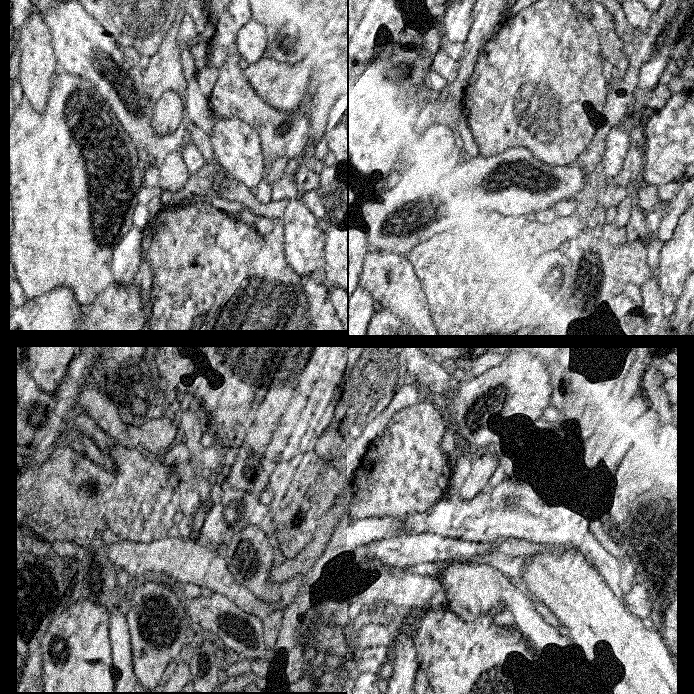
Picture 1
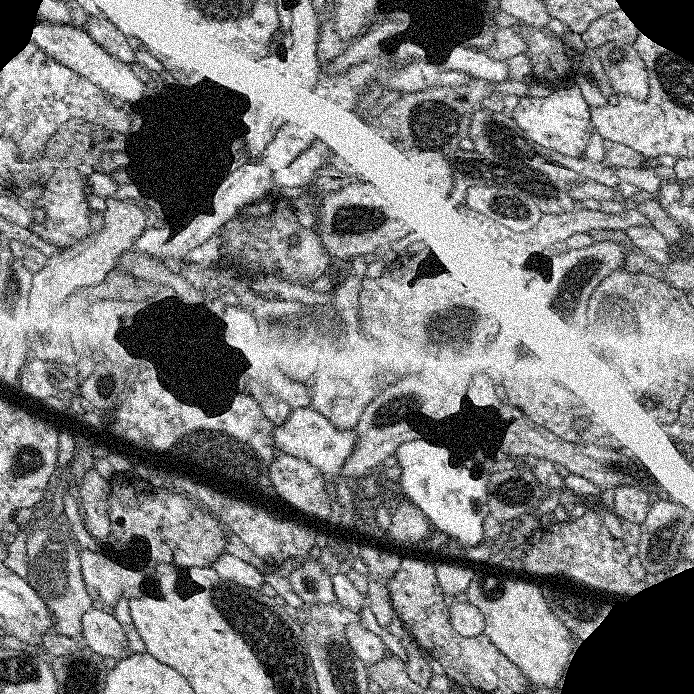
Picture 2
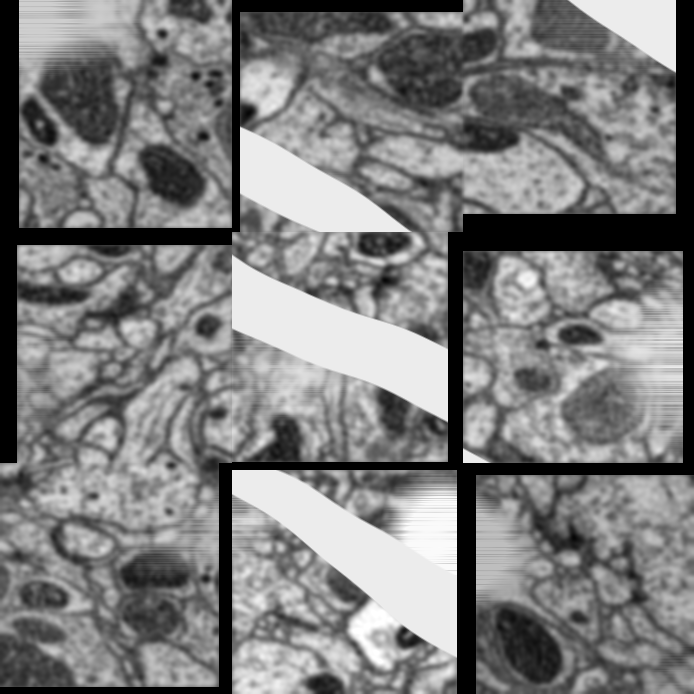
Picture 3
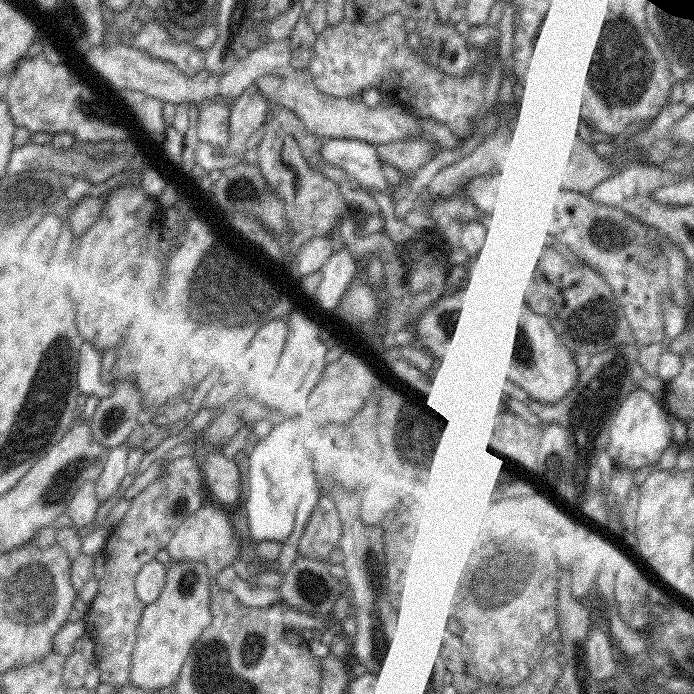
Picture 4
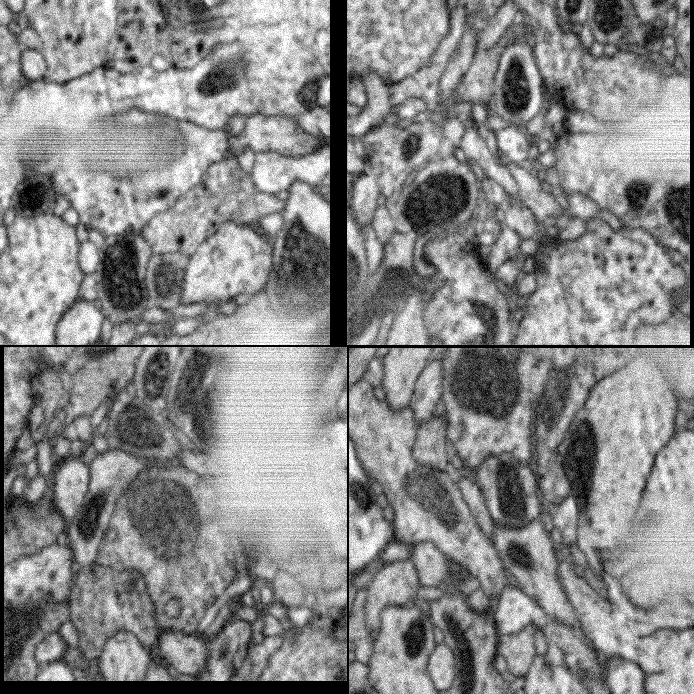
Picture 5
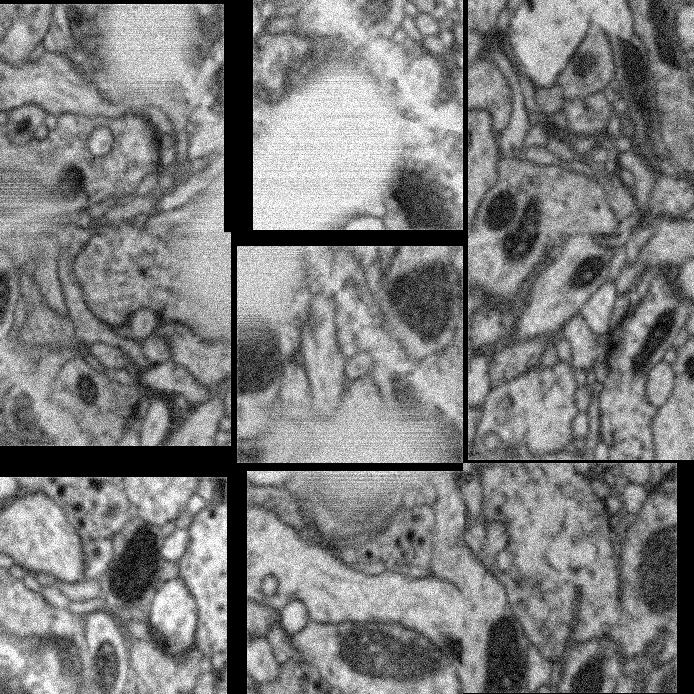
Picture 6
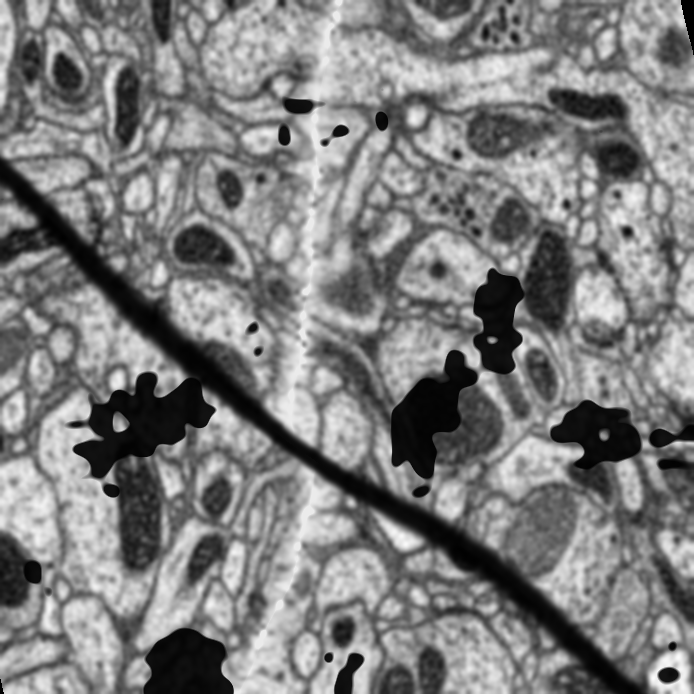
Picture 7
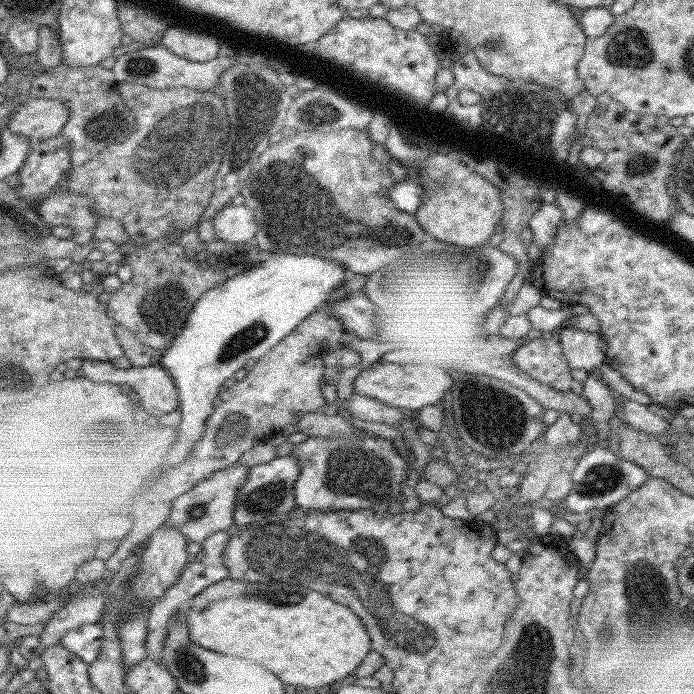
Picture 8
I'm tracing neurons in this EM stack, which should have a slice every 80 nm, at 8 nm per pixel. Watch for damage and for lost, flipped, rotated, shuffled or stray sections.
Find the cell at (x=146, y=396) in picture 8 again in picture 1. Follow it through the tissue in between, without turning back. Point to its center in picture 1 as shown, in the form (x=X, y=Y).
(x=281, y=85)

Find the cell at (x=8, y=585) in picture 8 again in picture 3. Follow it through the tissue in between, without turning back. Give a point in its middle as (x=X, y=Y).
(x=30, y=349)

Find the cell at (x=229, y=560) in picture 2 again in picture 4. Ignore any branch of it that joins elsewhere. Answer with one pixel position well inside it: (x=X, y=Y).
(x=90, y=361)

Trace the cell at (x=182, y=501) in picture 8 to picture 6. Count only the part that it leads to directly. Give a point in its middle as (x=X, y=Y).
(x=565, y=284)

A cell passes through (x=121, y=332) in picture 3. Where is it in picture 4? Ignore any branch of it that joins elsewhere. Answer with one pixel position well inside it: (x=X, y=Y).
(x=115, y=469)

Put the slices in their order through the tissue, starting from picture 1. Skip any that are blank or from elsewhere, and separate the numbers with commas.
1, 2, 4, 7, 6, 5, 3, 8

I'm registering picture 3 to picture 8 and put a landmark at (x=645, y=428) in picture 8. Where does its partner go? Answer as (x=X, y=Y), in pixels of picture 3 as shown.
(x=674, y=674)

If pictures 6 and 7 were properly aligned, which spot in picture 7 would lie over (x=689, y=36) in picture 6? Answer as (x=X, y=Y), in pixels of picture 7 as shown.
(x=453, y=506)

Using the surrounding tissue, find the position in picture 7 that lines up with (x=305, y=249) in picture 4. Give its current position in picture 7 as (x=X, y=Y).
(x=266, y=248)

